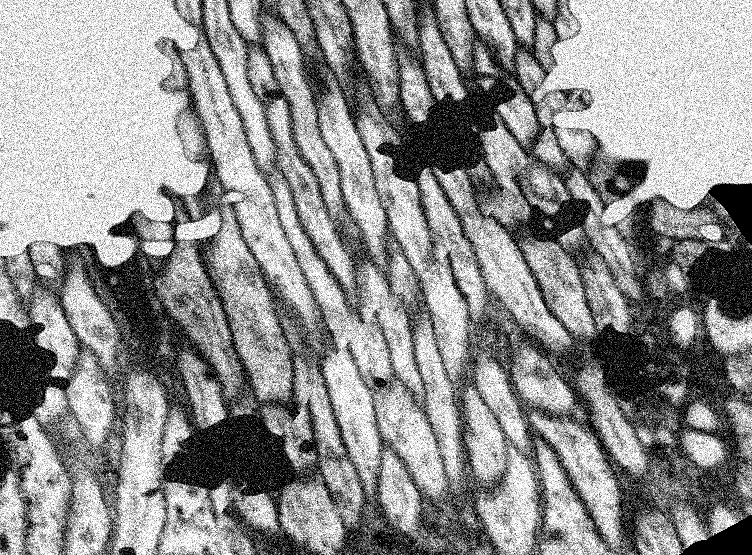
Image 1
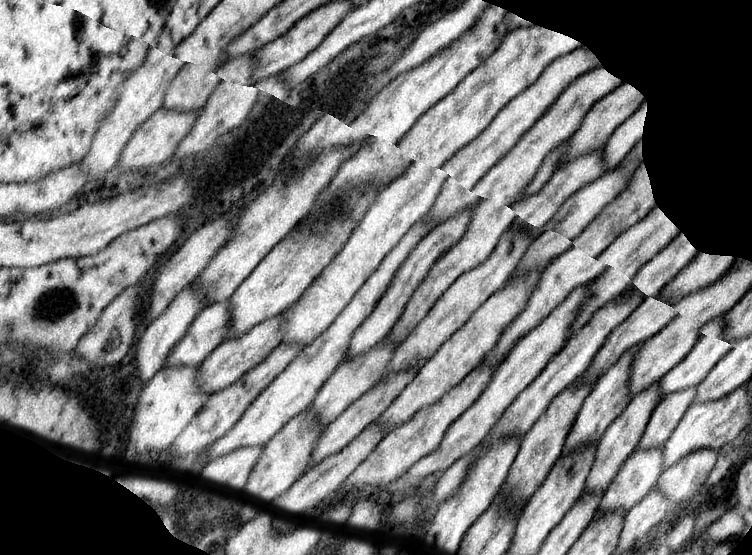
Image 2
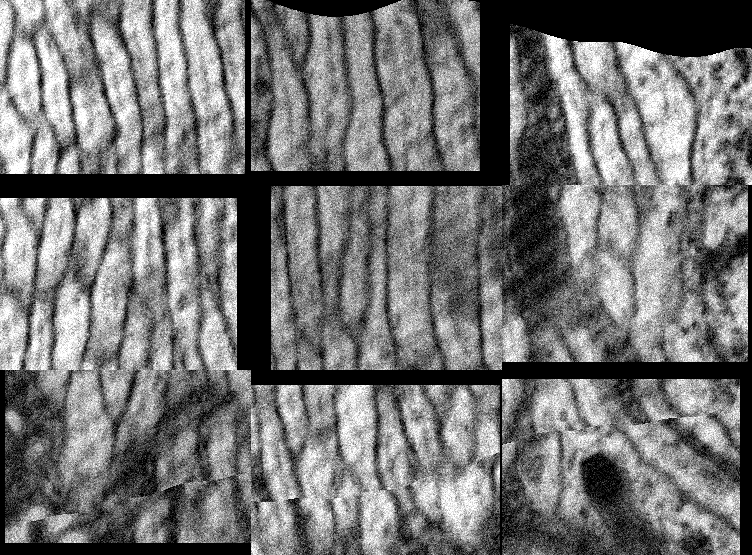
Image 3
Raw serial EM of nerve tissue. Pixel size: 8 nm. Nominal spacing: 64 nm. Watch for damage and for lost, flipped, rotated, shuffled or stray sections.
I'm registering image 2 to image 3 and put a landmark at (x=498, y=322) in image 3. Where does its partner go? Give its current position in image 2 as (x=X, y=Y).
(x=238, y=259)

